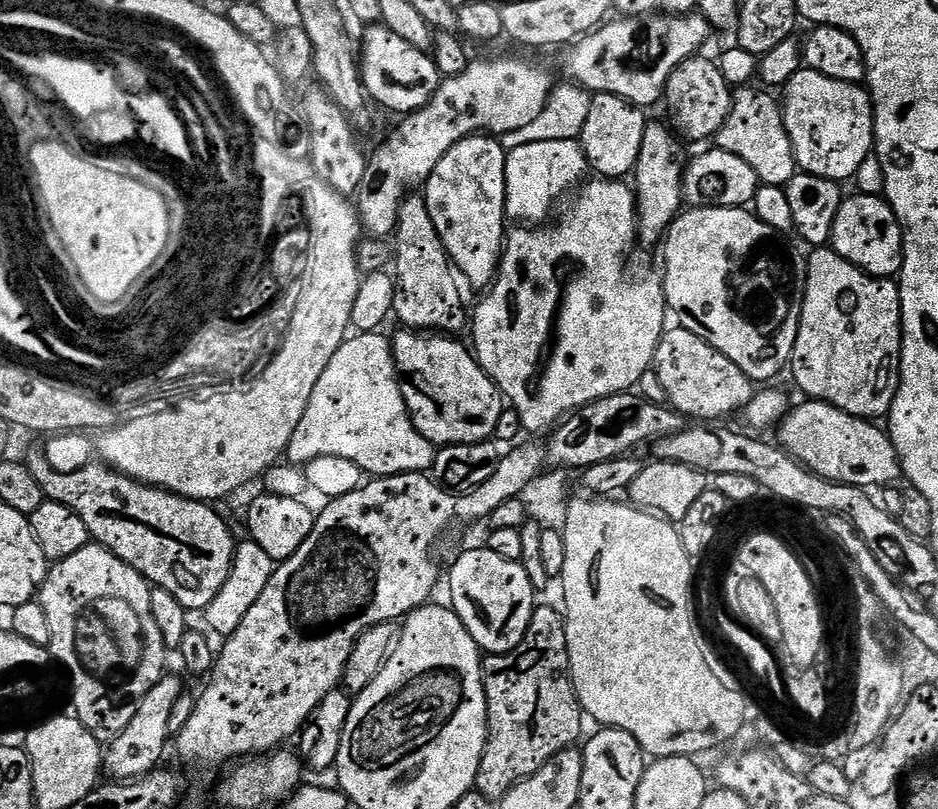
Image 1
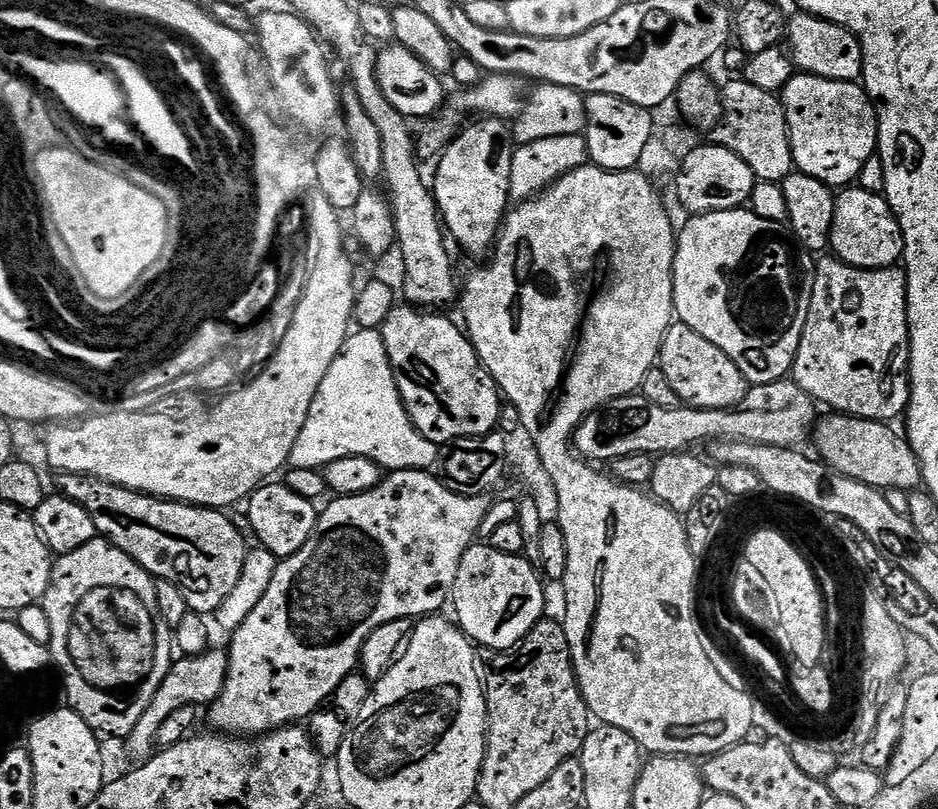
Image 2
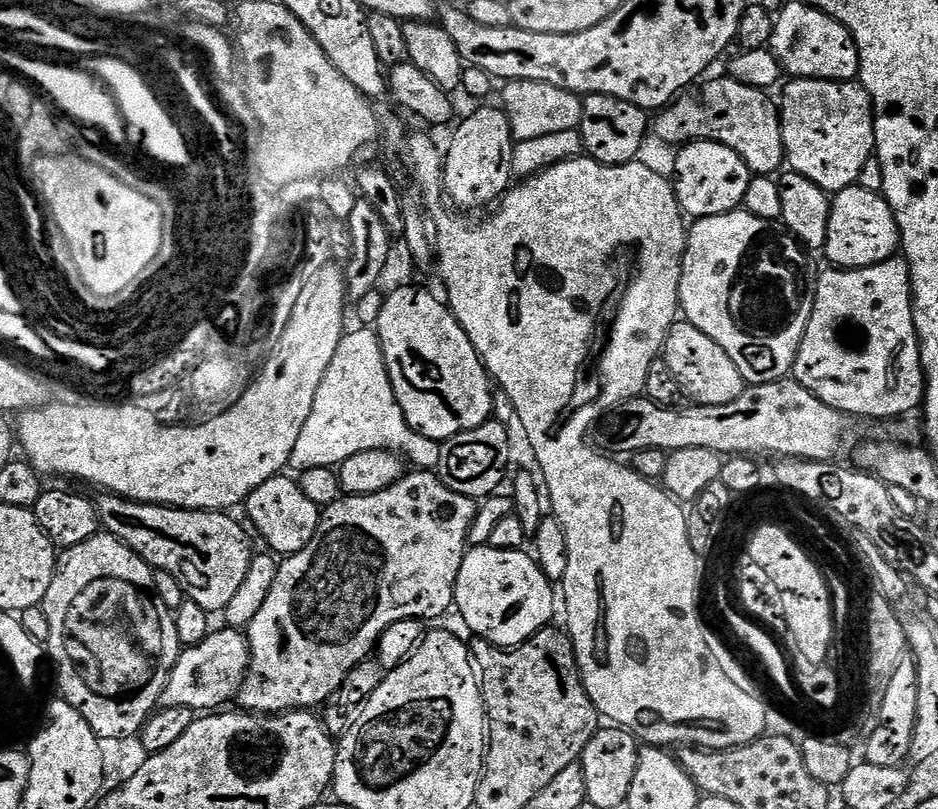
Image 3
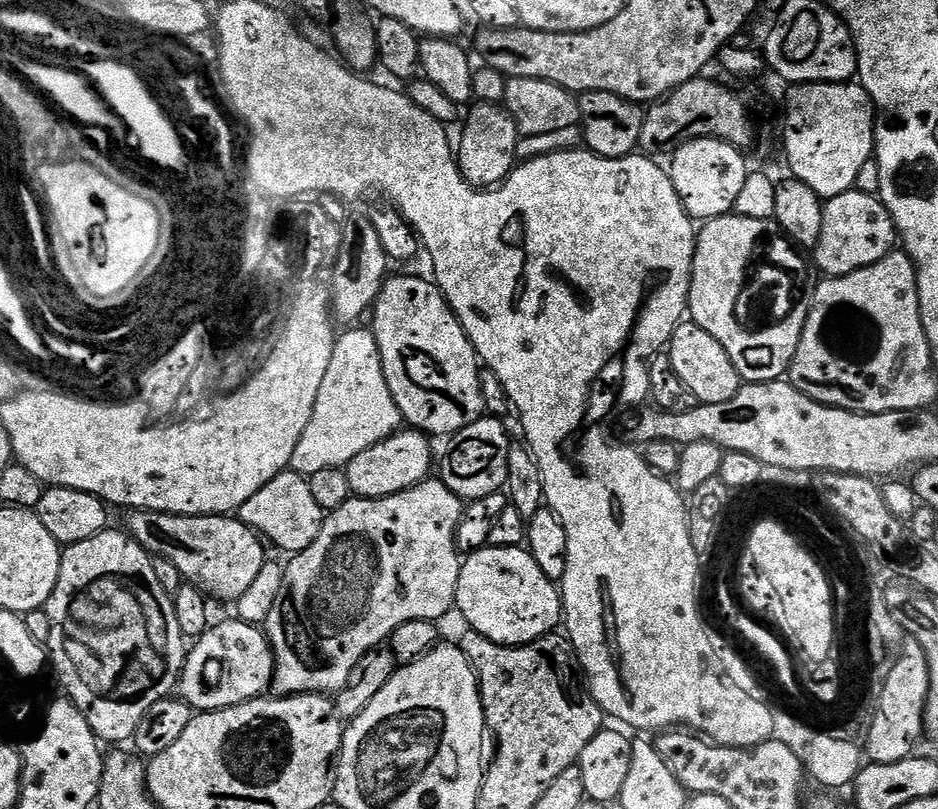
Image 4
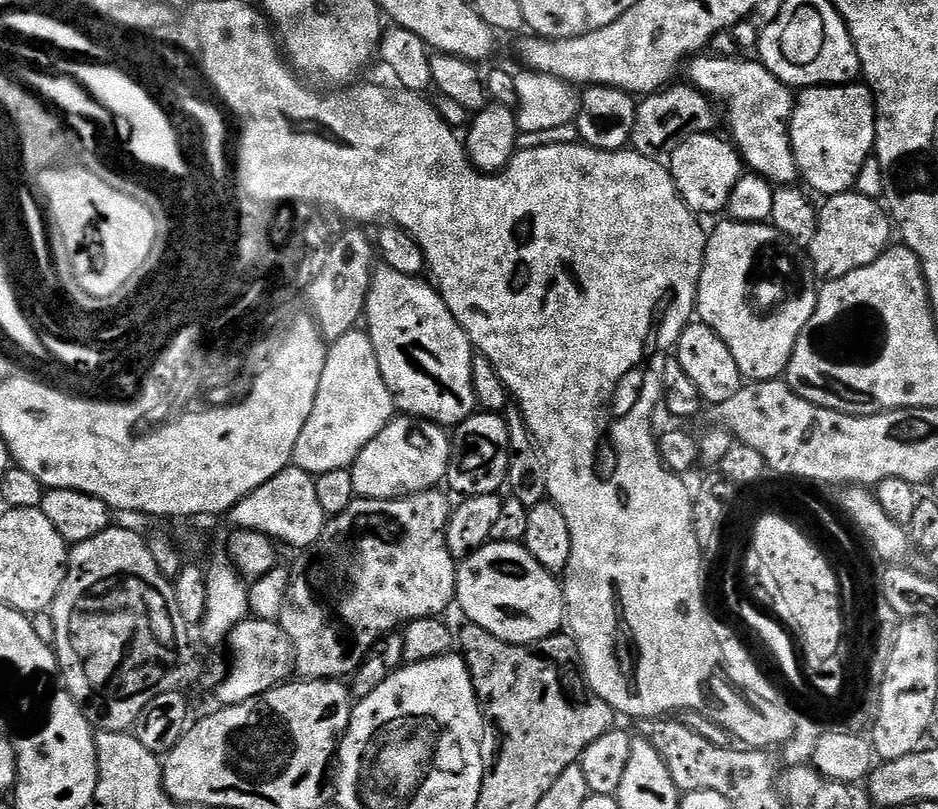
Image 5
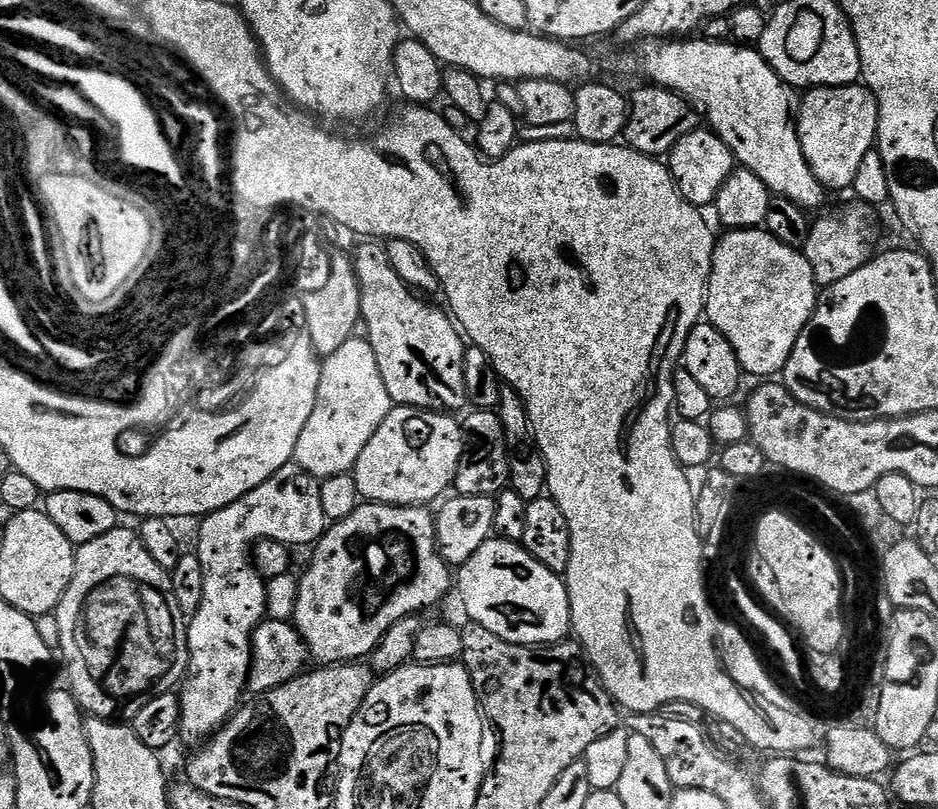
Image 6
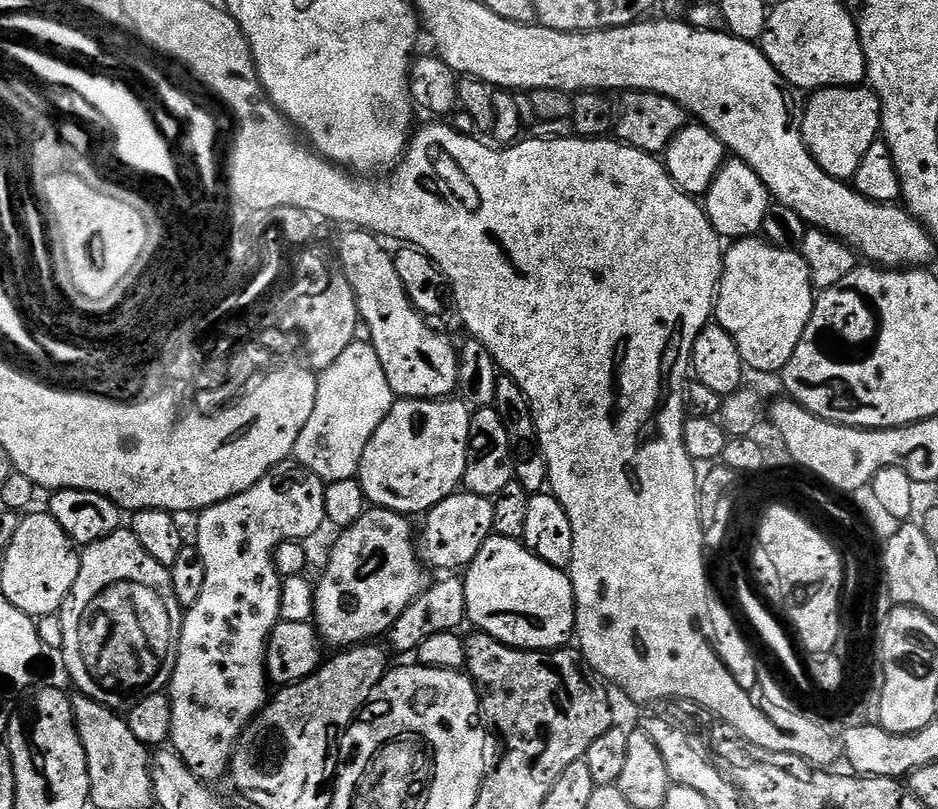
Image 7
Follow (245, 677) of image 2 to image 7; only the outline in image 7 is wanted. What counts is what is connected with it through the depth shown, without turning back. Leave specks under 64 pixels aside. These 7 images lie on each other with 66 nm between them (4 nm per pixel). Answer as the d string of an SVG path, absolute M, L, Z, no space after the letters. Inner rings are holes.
M372 506L362 514L362 518L358 518L358 522L354 522L354 526L337 535L340 537L328 556L328 565L320 581L317 579L314 584L314 623L321 641L337 644L335 647L340 650L375 641L380 638L376 636L383 632L384 635L391 633L394 622L398 622L404 611L430 587L429 573L418 551L418 536L414 528L412 532L412 524L408 520L411 519L407 515Z

